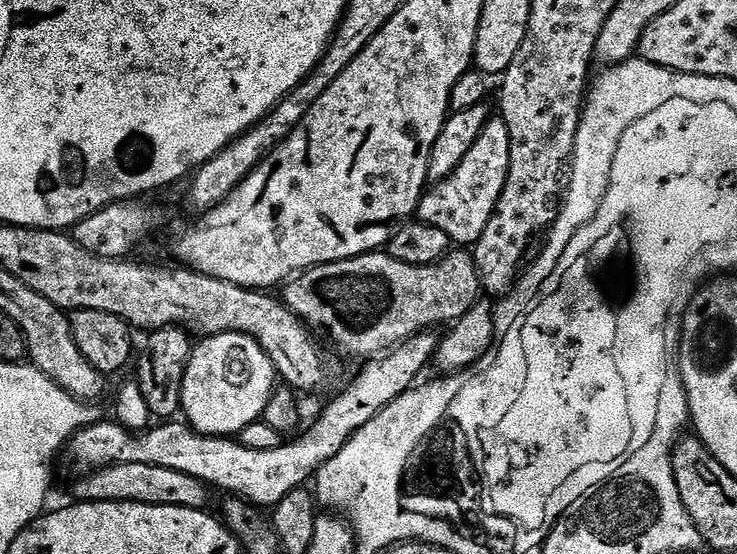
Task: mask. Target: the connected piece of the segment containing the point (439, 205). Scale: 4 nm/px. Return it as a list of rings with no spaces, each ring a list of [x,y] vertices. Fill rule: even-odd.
[[[492,118],[474,142],[470,152],[462,158],[462,163],[454,174],[446,179],[433,183],[420,198],[418,218],[423,224],[442,230],[456,246],[472,246],[478,238],[482,238],[482,230],[486,230],[486,222],[490,222],[490,214],[498,206],[498,198],[502,194],[502,186],[506,186],[506,178],[510,170],[510,130],[503,118]]]

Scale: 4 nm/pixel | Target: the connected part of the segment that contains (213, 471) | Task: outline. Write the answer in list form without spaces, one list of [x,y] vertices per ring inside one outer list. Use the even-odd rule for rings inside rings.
[[[429,330],[427,332],[419,332],[416,336],[411,336],[406,342],[402,342],[401,344],[397,344],[395,348],[392,349],[391,352],[385,352],[375,358],[369,359],[367,361],[368,364],[364,369],[361,370],[360,373],[357,374],[356,377],[353,378],[352,381],[349,382],[348,385],[345,386],[344,389],[341,390],[340,393],[337,394],[336,397],[333,398],[332,401],[329,402],[328,405],[324,408],[324,413],[321,414],[320,417],[317,418],[316,421],[313,422],[312,425],[309,426],[308,429],[305,427],[303,429],[304,436],[297,435],[295,438],[297,440],[292,440],[289,442],[282,442],[278,447],[274,450],[250,450],[246,446],[242,446],[235,439],[226,437],[226,436],[203,436],[201,432],[197,432],[195,428],[192,427],[191,424],[187,422],[181,422],[181,424],[172,424],[176,422],[160,422],[155,426],[149,426],[144,429],[142,432],[131,432],[128,428],[123,428],[122,425],[113,422],[111,419],[104,418],[99,422],[93,422],[83,428],[80,429],[79,432],[76,433],[75,436],[72,437],[71,440],[68,441],[66,445],[66,456],[68,452],[68,460],[72,463],[72,468],[76,472],[76,474],[87,474],[89,472],[96,471],[97,468],[109,468],[110,466],[114,466],[115,464],[125,464],[126,462],[142,462],[146,466],[166,466],[166,470],[178,470],[182,474],[190,474],[190,478],[198,478],[202,483],[211,486],[213,489],[221,488],[222,491],[228,492],[224,494],[231,494],[236,498],[243,498],[248,501],[250,504],[254,504],[259,506],[264,510],[271,510],[275,508],[278,502],[282,502],[282,498],[286,498],[286,494],[290,494],[296,488],[303,488],[305,485],[309,483],[315,477],[316,473],[320,471],[320,467],[322,467],[326,462],[330,462],[330,458],[334,458],[334,454],[338,454],[338,450],[342,450],[342,446],[346,446],[346,442],[348,439],[354,435],[358,430],[362,430],[362,426],[366,426],[366,422],[370,422],[383,408],[386,406],[390,406],[390,402],[394,402],[398,397],[402,394],[406,394],[411,390],[412,387],[421,379],[420,376],[424,372],[424,367],[427,364],[431,365],[433,361],[436,359],[436,347],[440,344],[441,337],[437,335],[435,331]]]

